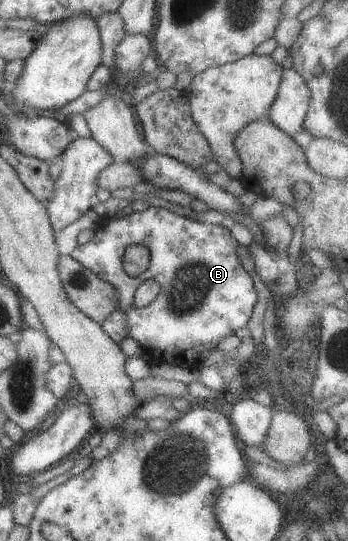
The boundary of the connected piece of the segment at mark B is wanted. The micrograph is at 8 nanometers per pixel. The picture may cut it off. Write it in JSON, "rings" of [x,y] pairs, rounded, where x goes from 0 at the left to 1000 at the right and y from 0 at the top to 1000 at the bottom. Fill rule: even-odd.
{"rings":[[[425,381],[348,401],[284,401],[267,427],[267,438],[250,449],[221,451],[201,473],[330,532],[336,569],[356,575],[368,623],[399,634],[425,664],[543,684],[563,680],[575,662],[615,647],[641,621],[707,601],[739,547],[718,508],[681,481],[675,464],[684,449],[652,421],[552,407],[474,384]],[[422,516],[457,527],[457,540],[417,567],[388,567],[382,542]]]}

